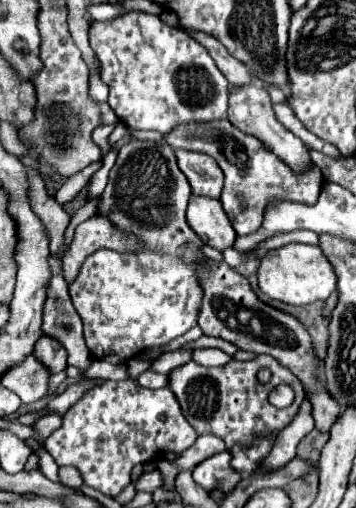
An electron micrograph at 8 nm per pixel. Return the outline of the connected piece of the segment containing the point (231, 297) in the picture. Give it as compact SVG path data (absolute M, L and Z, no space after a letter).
M212 264L208 272L200 272L200 282L204 282L204 298L198 314L198 326L202 328L202 332L208 336L224 338L240 350L248 350L254 354L270 354L280 364L290 368L308 390L314 408L312 416L316 422L316 430L322 434L330 432L330 424L334 424L334 420L338 420L340 416L340 406L330 398L324 388L324 382L314 378L322 372L322 368L314 360L314 348L304 326L294 316L262 304L252 292L248 280L228 264Z

